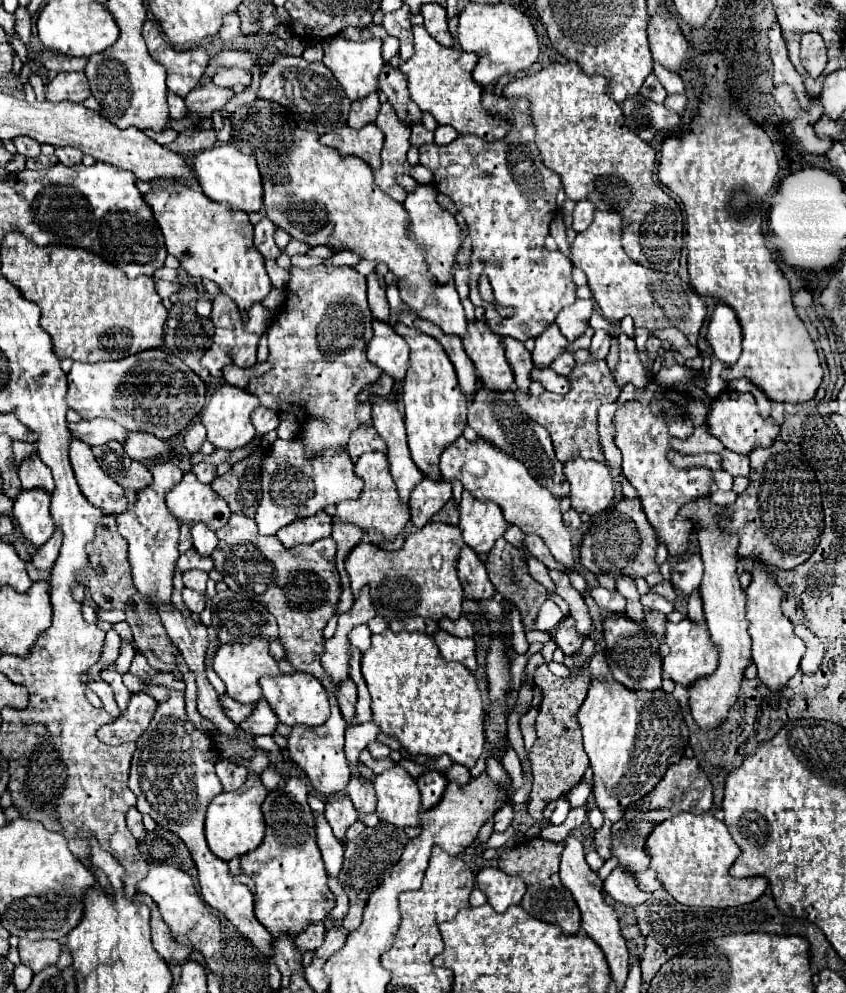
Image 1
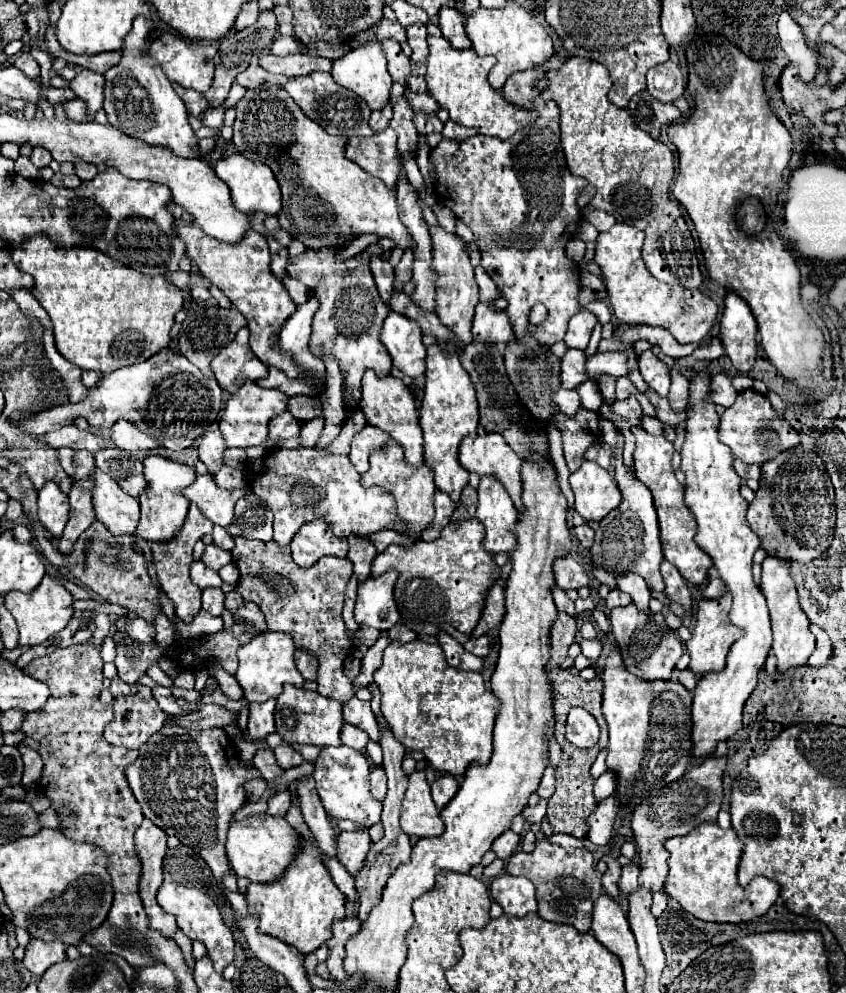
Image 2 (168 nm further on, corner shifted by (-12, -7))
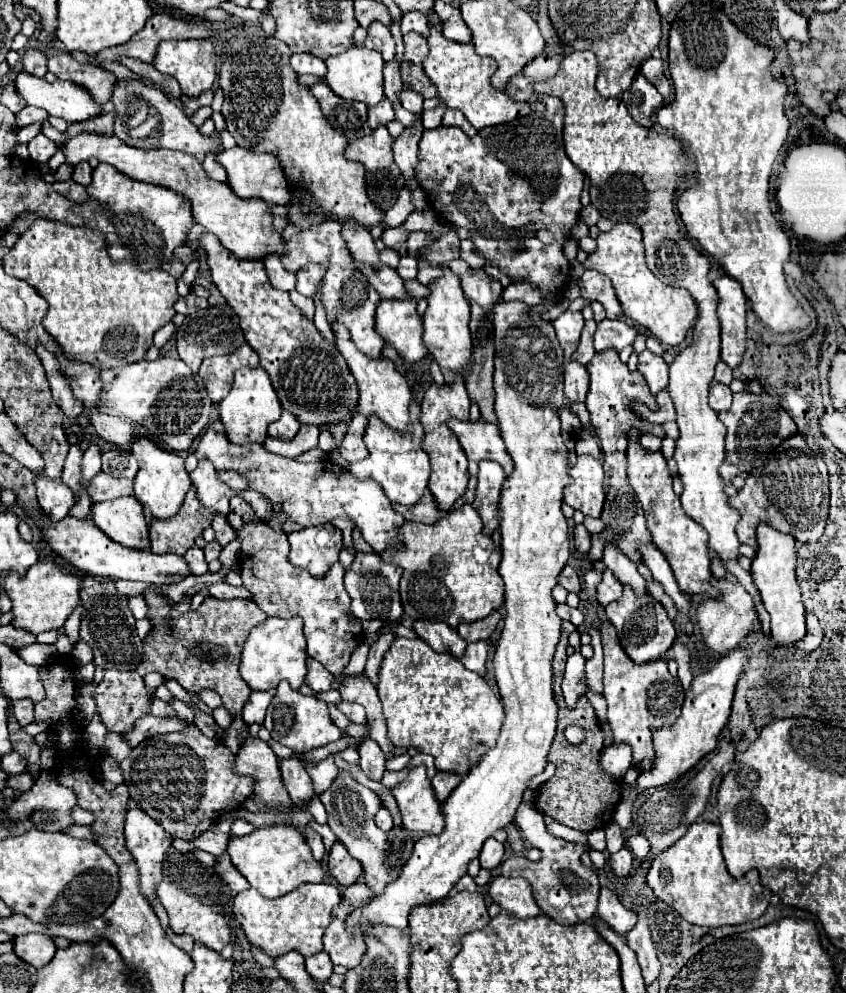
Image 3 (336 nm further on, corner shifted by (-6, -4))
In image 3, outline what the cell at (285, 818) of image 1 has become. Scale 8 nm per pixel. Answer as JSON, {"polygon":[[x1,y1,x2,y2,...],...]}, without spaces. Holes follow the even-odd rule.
{"polygon":[[305,884,277,900,259,896,259,892,239,892,233,900,233,914,239,920,247,940,267,956,279,958,291,950,313,956,323,950,323,932,331,924,333,908,339,904,339,890,331,884]]}

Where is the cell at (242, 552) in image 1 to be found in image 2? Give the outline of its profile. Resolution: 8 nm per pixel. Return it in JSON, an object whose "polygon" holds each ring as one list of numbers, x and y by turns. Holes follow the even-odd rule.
{"polygon":[[233,537,233,563,241,577,237,591,245,601,261,607,271,631,285,631,293,637,297,649,311,653,319,661,317,691,347,703,353,697,353,683,343,673,343,661,351,655,351,641,345,635,341,619,345,589,351,579,351,561,339,557,321,557,313,567,299,567,291,559,289,547,279,547,275,541,257,541,247,537]]}

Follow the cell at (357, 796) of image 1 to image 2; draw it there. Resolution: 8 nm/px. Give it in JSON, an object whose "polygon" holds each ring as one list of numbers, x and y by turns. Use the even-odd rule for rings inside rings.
{"polygon":[[373,767,369,783,371,783,371,795,377,801,383,801,385,795,387,795,387,777,383,775,383,769,381,767]]}

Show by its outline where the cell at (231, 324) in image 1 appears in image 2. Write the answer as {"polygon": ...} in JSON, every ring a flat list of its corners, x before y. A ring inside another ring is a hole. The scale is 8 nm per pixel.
{"polygon":[[247,327,237,331,233,343,229,345,229,353,219,353,211,361,211,369,221,389,229,393,235,393,245,381,267,377,267,365,251,353]]}

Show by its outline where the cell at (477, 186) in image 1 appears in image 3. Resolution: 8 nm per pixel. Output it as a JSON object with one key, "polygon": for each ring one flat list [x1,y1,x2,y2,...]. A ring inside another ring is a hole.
{"polygon":[[545,98,545,112,531,112,513,122,489,126,479,130,473,138,469,138,457,126,439,126,433,130,425,130,419,140,419,164,415,166,415,178,419,186,425,190,433,210,451,222,453,226,463,226,473,232,471,242,475,250,489,260,489,264,497,266,505,272,513,282,527,280,541,288,547,296,545,306,535,306,533,312,541,314,541,310,555,306,557,296,561,296,561,288,569,280,569,262,563,256,563,244,575,226,581,212,581,190,583,190,583,172,569,160,563,146,563,116,565,106,559,98],[545,228,555,236,551,246,539,242,537,232]]}

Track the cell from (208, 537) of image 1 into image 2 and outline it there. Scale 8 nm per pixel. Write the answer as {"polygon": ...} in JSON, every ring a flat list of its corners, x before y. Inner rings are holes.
{"polygon":[[215,527,211,535,213,535,213,545,217,545,217,547,221,547,225,551,233,549,233,537,223,527]]}

